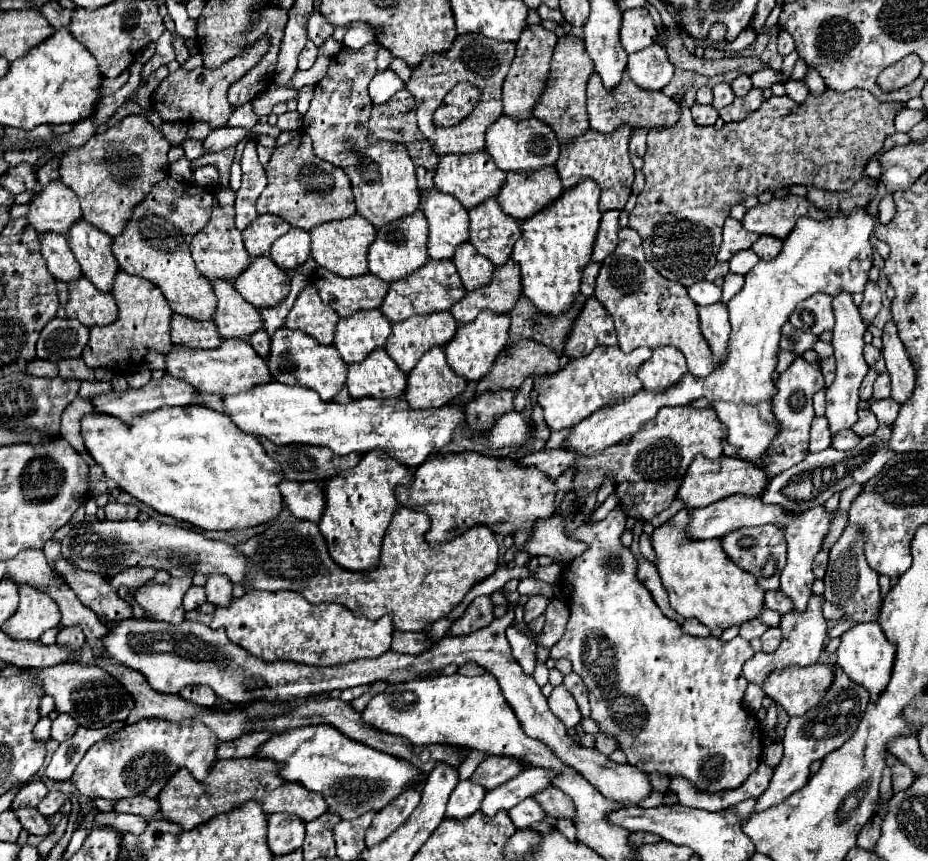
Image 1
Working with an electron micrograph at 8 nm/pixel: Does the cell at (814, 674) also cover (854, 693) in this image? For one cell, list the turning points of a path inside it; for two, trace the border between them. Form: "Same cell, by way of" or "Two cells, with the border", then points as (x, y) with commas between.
Two cells, with the border (791, 717), (804, 715), (811, 707), (814, 707), (821, 701), (825, 696), (826, 690), (833, 683), (832, 666)

